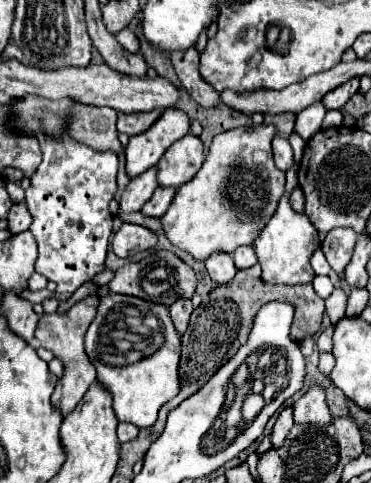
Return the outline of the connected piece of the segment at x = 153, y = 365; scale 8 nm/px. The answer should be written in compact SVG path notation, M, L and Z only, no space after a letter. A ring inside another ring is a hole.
M109 294L107 298L101 298L97 316L95 316L95 320L91 322L91 326L89 326L87 334L85 334L85 350L89 352L89 358L93 360L93 364L97 368L97 380L101 384L105 384L105 388L109 388L109 392L113 392L113 398L115 398L113 400L113 410L117 412L119 422L131 422L131 424L137 424L139 428L149 428L151 424L155 424L159 408L179 394L179 388L181 388L181 380L179 380L181 336L175 330L169 308L163 306L163 304L153 304L149 300L141 300L141 298L125 296L125 294ZM113 302L117 302L117 304L135 304L135 306L141 308L141 312L155 314L165 326L165 344L155 354L151 354L151 356L147 356L147 358L143 358L143 360L139 360L135 364L125 364L125 366L105 364L99 358L99 338L101 338L99 330L105 324L105 316L113 308Z

